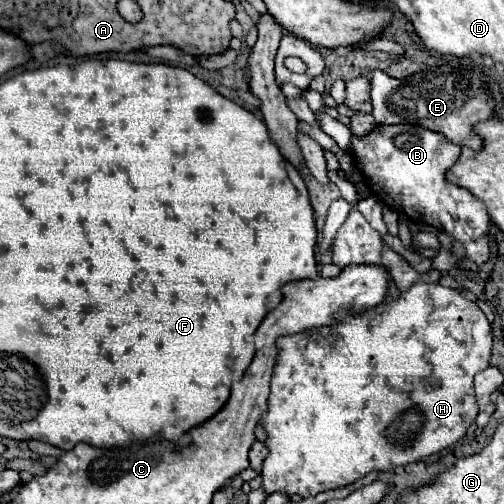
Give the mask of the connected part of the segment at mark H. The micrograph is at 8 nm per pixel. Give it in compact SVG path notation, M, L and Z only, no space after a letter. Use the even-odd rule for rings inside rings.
M414 284L410 290L406 290L406 292L402 292L396 300L392 300L392 304L380 304L380 306L376 306L376 308L366 308L366 310L362 310L362 312L358 312L358 314L352 314L352 312L338 312L336 314L336 320L334 320L334 324L332 326L326 326L326 328L318 328L306 330L306 332L300 332L300 334L292 334L292 336L284 336L284 338L278 338L278 342L276 342L276 346L278 346L278 362L276 362L276 366L274 366L274 374L272 374L272 392L270 392L270 398L268 398L268 412L266 412L266 416L264 416L264 420L262 420L262 428L266 430L266 434L268 434L268 440L266 440L266 446L268 446L268 450L270 450L270 454L268 454L268 458L264 460L264 468L262 468L262 488L268 492L268 494L272 494L272 492L286 492L286 494L300 494L302 498L306 498L306 496L316 496L316 494L320 494L320 492L326 492L326 490L334 490L334 488L340 488L340 486L348 486L348 484L352 484L354 480L358 480L358 478L362 478L362 476L366 476L368 472L372 472L372 470L394 470L396 466L404 466L404 464L410 464L410 462L416 462L416 460L422 460L422 458L426 458L426 456L430 456L430 454L434 454L434 452L438 452L438 450L444 450L444 448L448 448L450 444L454 444L454 442L458 442L464 434L466 434L466 430L468 430L468 426L476 420L476 414L478 414L478 404L476 404L476 396L474 396L474 376L478 374L478 372L482 372L484 368L488 368L490 366L490 350L492 350L492 326L490 326L490 322L486 320L486 316L484 316L484 312L474 304L474 302L470 302L470 300L466 300L460 292L456 292L456 290L452 290L452 288L444 288L444 286L440 286L440 284ZM312 333L318 333L318 344L310 344L310 340L312 338L316 338L316 336L312 336ZM410 410L416 410L416 412L420 412L422 414L422 428L416 432L416 438L414 438L414 442L410 444L410 446L402 446L402 444L396 444L396 442L390 442L390 438L386 436L386 430L388 430L388 426L398 418L398 416L402 416L404 412L410 412Z

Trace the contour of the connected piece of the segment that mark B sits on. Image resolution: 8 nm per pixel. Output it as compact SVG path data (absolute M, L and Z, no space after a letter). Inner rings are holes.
M412 124L378 126L362 138L352 138L354 162L362 176L372 184L372 192L386 206L406 214L414 222L424 222L460 240L468 260L482 266L490 256L488 232L490 216L486 206L470 192L446 180L446 172L460 158L462 146L452 144L440 132Z

